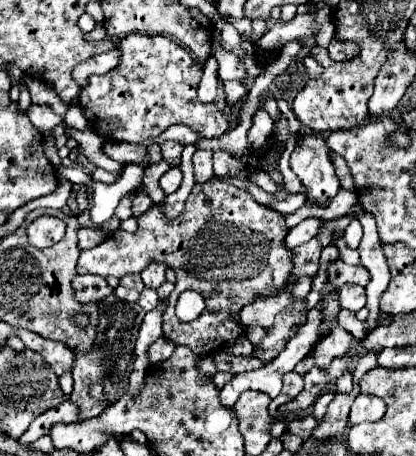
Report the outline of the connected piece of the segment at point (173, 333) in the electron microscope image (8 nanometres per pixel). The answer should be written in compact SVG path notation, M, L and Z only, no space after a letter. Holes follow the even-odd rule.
M214 177L206 185L194 185L192 193L186 199L186 207L178 219L168 221L160 211L160 205L156 205L138 219L138 231L134 235L118 229L112 235L108 235L108 239L98 247L82 251L78 257L78 273L80 275L90 273L100 277L108 277L108 275L124 277L128 273L142 273L142 269L146 269L152 261L170 265L176 271L176 289L168 297L168 309L164 313L164 323L162 323L164 337L174 341L176 345L190 347L196 355L206 355L246 333L246 327L238 323L244 305L252 303L258 297L280 293L290 283L294 263L292 263L292 253L284 245L288 231L290 229L284 223L284 215L280 215L270 207L260 205L258 201L252 199L248 191ZM188 289L198 291L208 307L206 311L202 311L202 315L196 321L182 323L174 315L174 305L180 293Z

